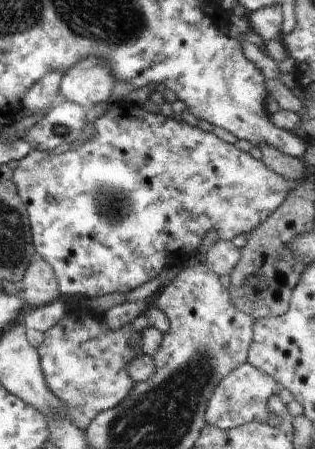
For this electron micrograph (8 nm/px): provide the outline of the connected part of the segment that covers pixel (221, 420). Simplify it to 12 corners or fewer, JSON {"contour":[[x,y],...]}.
{"contour":[[245,362],[215,386],[206,421],[223,431],[253,420],[278,426],[278,390]]}

